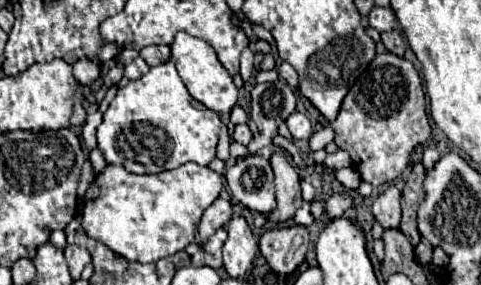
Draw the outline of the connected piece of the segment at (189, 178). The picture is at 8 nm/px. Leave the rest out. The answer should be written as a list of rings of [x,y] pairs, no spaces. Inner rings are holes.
[[[106,163],[106,167],[94,175],[84,195],[82,227],[92,239],[102,241],[110,251],[128,261],[156,263],[158,259],[174,255],[192,243],[202,213],[220,195],[222,187],[222,175],[214,173],[210,167],[200,167],[196,163],[184,163],[172,171],[162,171],[160,175],[132,175],[118,163]]]

